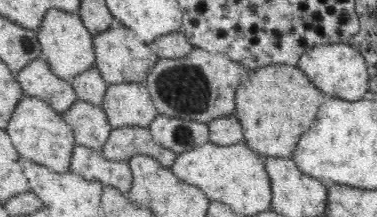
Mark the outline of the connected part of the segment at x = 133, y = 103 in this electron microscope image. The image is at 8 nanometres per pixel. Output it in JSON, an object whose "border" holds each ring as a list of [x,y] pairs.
{"border":[[[144,83],[108,84],[100,106],[112,128],[148,128],[158,114]]]}

